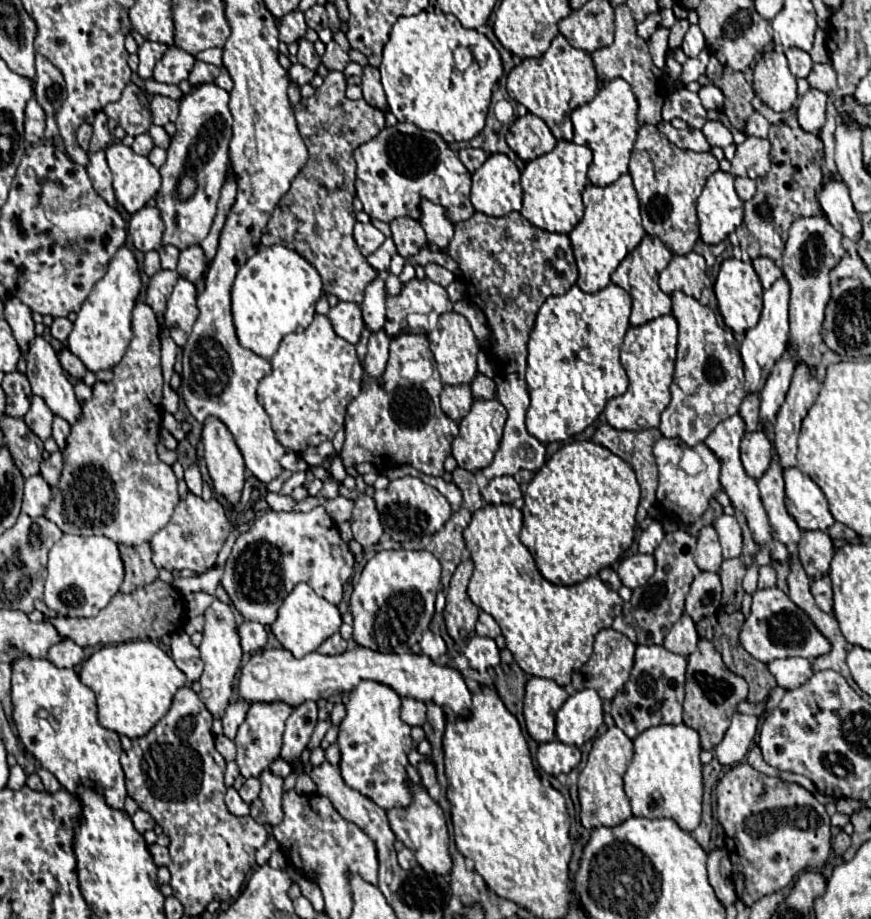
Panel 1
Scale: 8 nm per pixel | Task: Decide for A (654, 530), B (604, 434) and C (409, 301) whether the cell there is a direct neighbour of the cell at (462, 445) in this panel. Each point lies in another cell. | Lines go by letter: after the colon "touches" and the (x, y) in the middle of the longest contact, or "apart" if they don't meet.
A: apart
B: apart
C: apart

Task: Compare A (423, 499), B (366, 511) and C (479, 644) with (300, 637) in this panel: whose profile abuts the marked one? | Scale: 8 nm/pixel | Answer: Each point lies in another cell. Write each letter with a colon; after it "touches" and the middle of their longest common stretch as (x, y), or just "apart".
A: apart
B: apart
C: apart

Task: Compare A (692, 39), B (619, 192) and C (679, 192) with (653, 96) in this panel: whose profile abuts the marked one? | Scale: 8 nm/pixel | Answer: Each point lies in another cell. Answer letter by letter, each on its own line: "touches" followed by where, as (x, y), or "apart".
A: apart
B: apart
C: touches (648, 123)

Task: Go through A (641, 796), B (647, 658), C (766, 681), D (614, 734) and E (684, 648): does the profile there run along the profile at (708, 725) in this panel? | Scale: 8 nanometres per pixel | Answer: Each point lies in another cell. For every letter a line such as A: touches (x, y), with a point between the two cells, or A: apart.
A: touches (695, 731)
B: touches (684, 689)
C: touches (726, 665)
D: apart
E: touches (694, 649)

